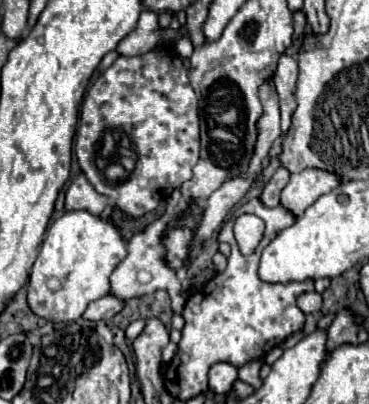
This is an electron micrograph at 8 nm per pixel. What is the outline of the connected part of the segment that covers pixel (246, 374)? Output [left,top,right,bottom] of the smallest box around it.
[238,360,262,388]

